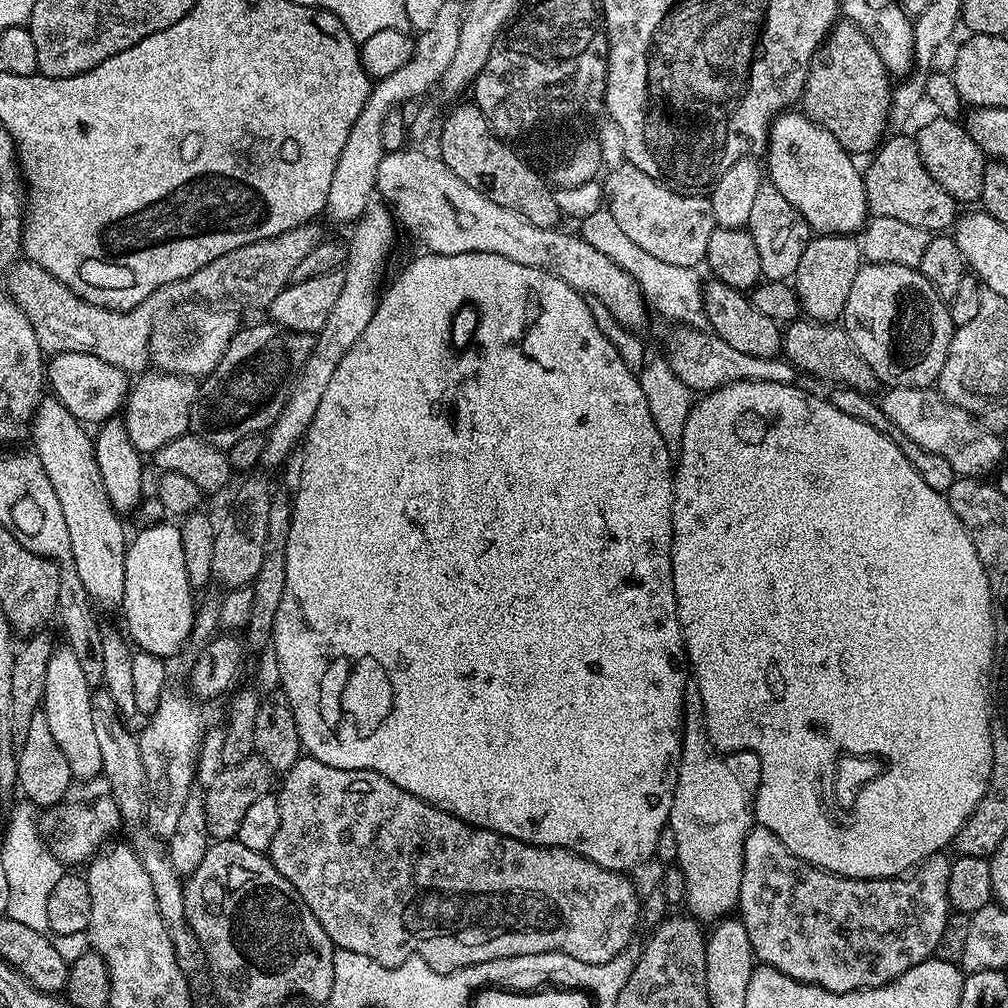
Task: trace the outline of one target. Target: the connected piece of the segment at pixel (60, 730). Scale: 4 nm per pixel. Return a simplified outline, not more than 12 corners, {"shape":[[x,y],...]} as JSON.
{"shape":[[74,650],[46,666],[42,711],[73,777],[104,771],[94,689]]}

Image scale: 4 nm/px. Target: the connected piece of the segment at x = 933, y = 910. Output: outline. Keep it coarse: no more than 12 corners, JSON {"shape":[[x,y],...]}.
{"shape":[[746,834],[753,957],[877,988],[946,930],[952,860],[859,880]]}

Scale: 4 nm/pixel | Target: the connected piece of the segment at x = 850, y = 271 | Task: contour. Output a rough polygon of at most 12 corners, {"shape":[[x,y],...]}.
{"shape":[[855,235],[809,240],[794,277],[803,315],[844,315],[861,263]]}

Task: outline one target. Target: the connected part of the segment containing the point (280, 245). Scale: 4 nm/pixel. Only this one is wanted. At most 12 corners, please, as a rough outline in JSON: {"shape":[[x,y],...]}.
{"shape":[[319,223],[250,242],[128,312],[27,258],[6,291],[45,353],[140,374],[155,316],[185,302],[267,309]]}

